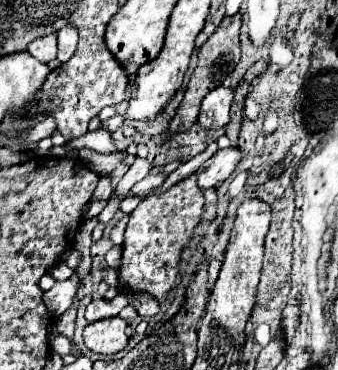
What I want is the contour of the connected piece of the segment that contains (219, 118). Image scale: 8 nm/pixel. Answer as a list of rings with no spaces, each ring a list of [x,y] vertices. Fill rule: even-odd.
[[[230,87],[212,89],[202,101],[198,123],[206,131],[216,131],[216,129],[224,127],[228,123],[228,119],[230,119],[228,115],[230,115],[232,99],[234,99],[234,91]]]

